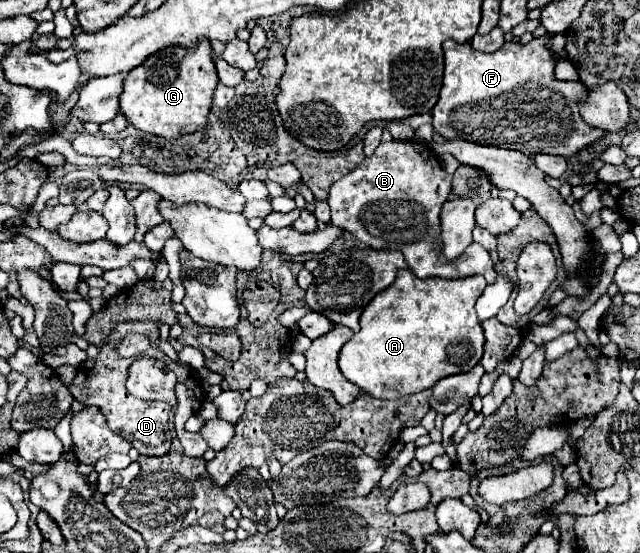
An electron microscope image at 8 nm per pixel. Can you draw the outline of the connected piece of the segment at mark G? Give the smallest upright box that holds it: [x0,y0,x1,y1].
[119,38,219,138]

